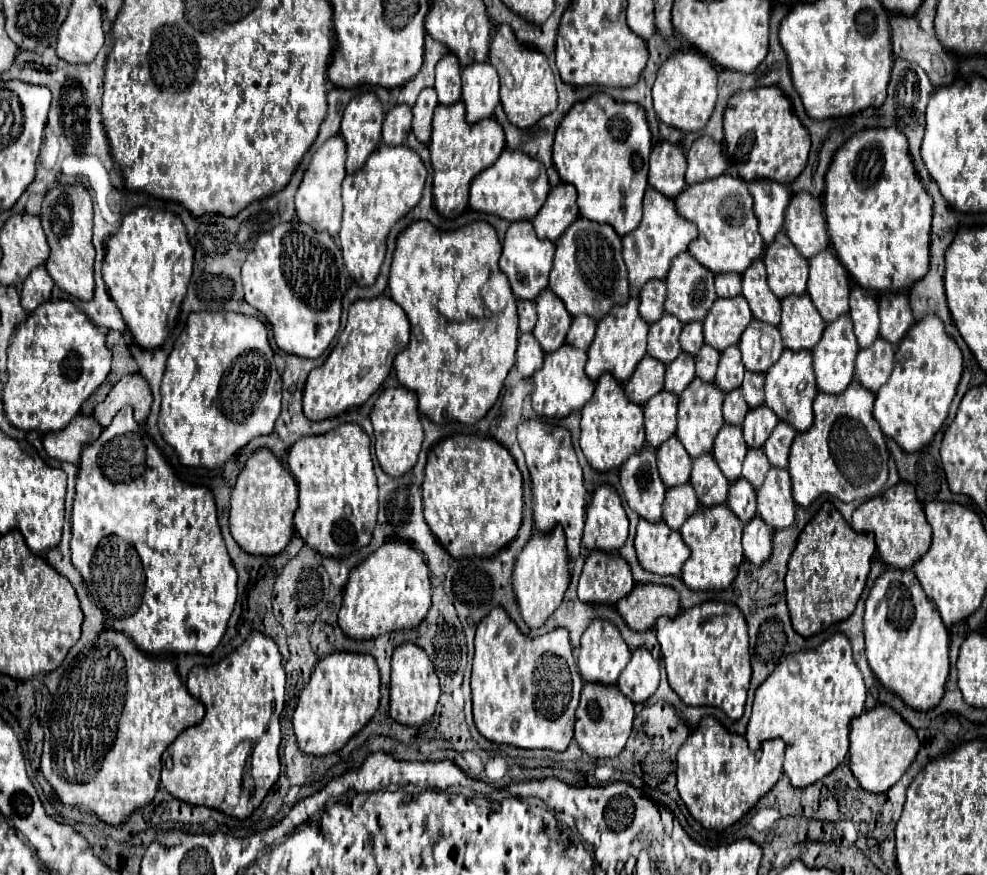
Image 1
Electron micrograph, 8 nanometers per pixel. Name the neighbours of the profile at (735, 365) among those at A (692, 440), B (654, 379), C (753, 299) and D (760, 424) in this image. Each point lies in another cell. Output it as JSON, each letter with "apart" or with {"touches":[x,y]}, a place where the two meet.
{"A":{"touches":[718,387]},"B":"apart","C":"apart","D":"apart"}

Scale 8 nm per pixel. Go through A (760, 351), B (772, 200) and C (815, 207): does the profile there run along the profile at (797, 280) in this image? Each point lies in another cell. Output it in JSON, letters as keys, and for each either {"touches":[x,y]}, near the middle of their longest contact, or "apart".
{"A":"apart","B":{"touches":[774,237]},"C":{"touches":[794,245]}}

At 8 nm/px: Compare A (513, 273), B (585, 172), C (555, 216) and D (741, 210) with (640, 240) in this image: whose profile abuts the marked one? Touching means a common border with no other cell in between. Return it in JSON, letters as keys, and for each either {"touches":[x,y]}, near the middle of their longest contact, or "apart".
{"A":"apart","B":{"touches":[641,213]},"C":"apart","D":{"touches":[686,220]}}

